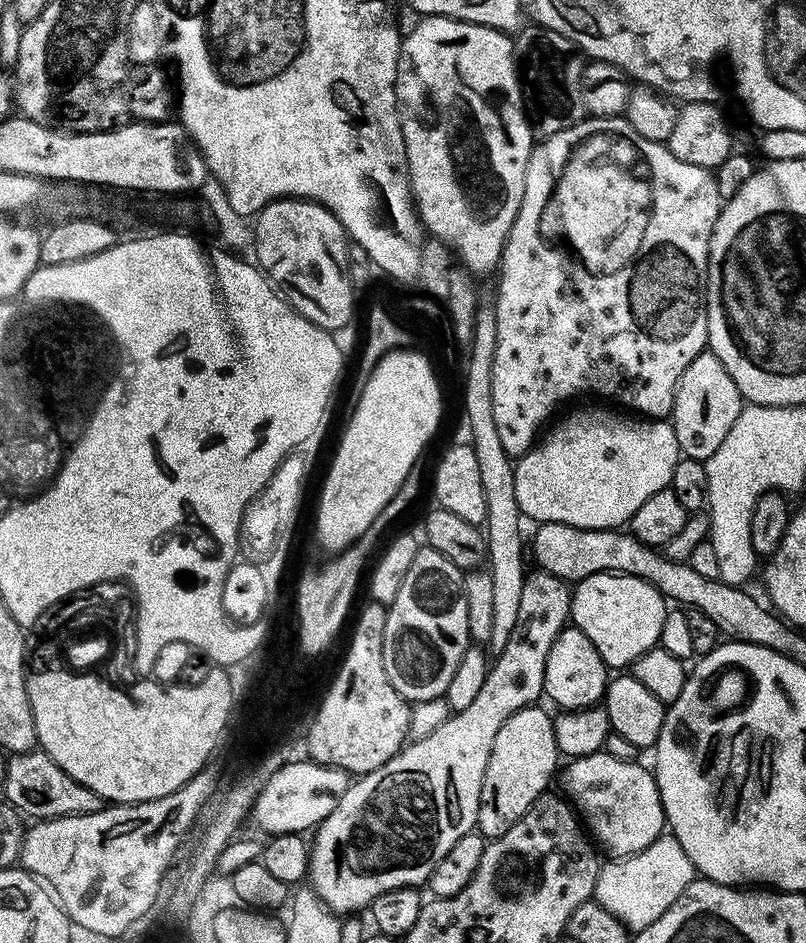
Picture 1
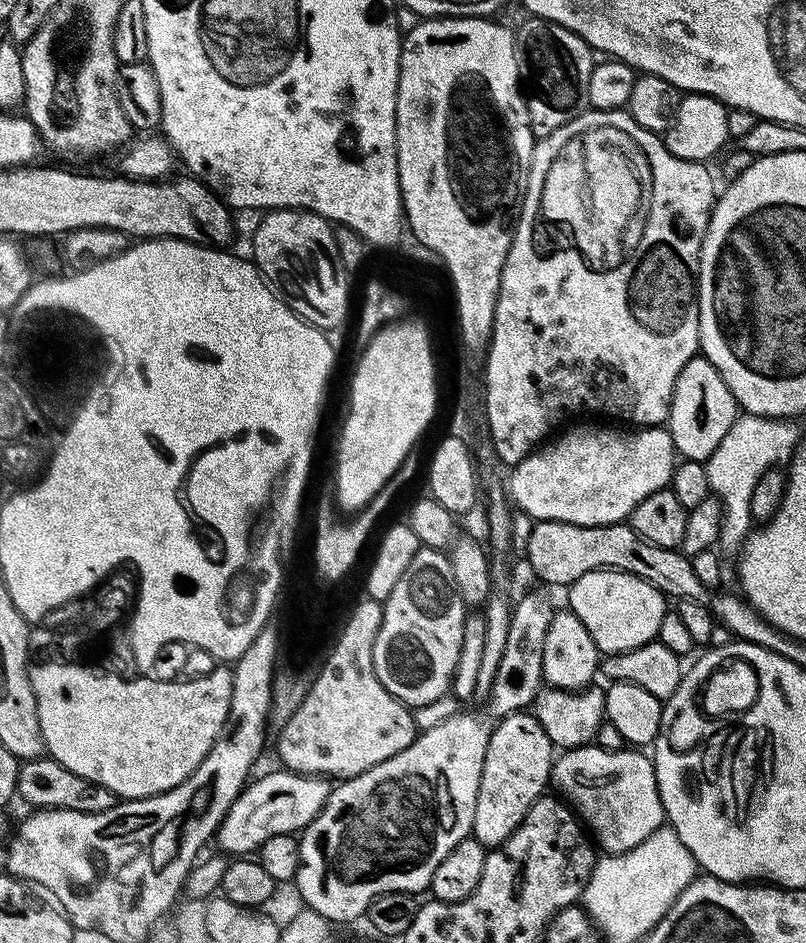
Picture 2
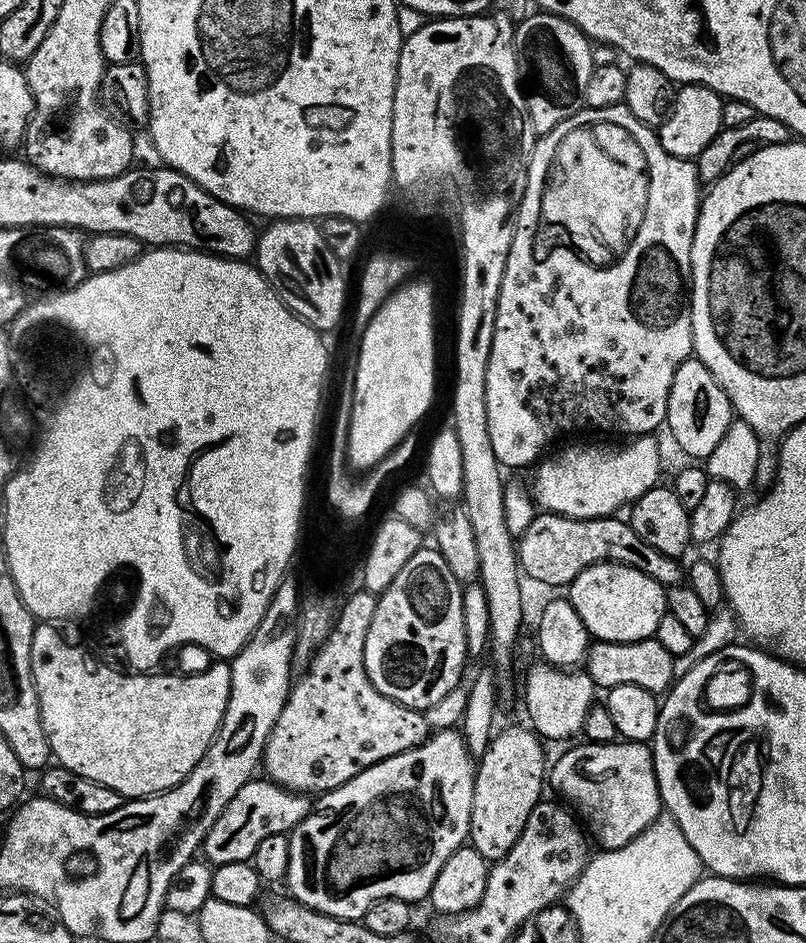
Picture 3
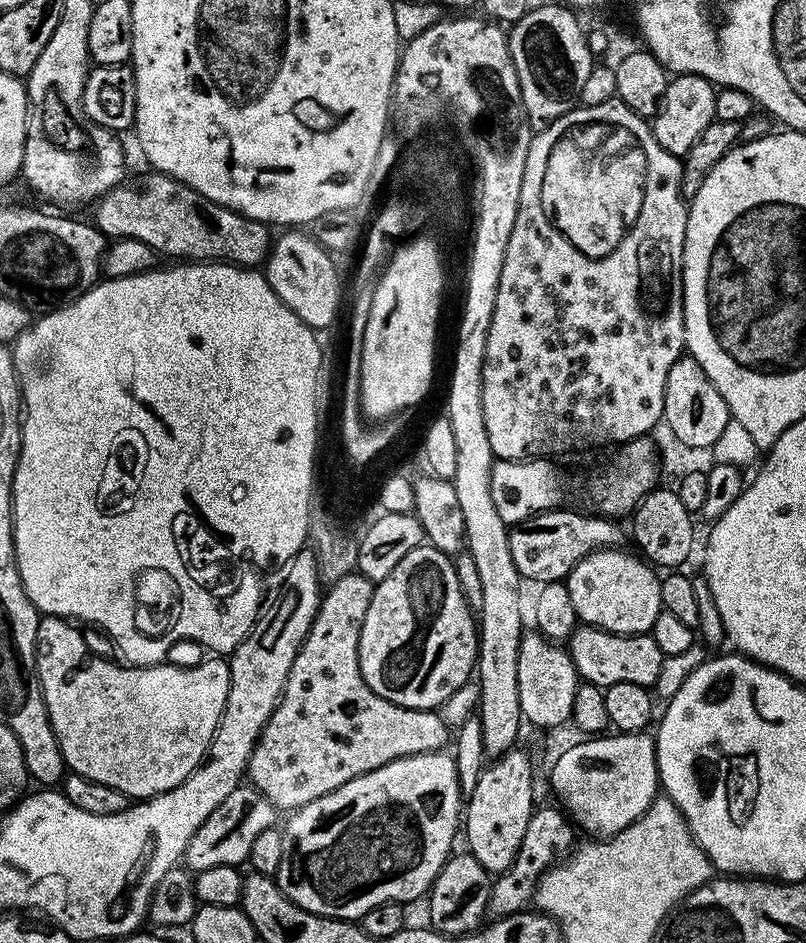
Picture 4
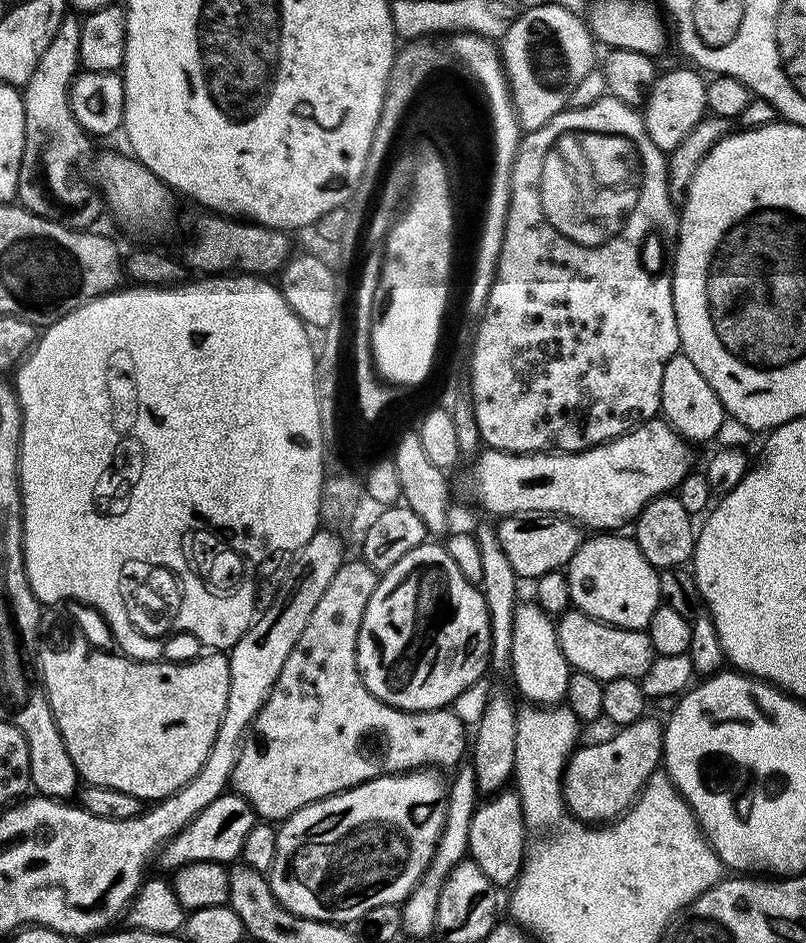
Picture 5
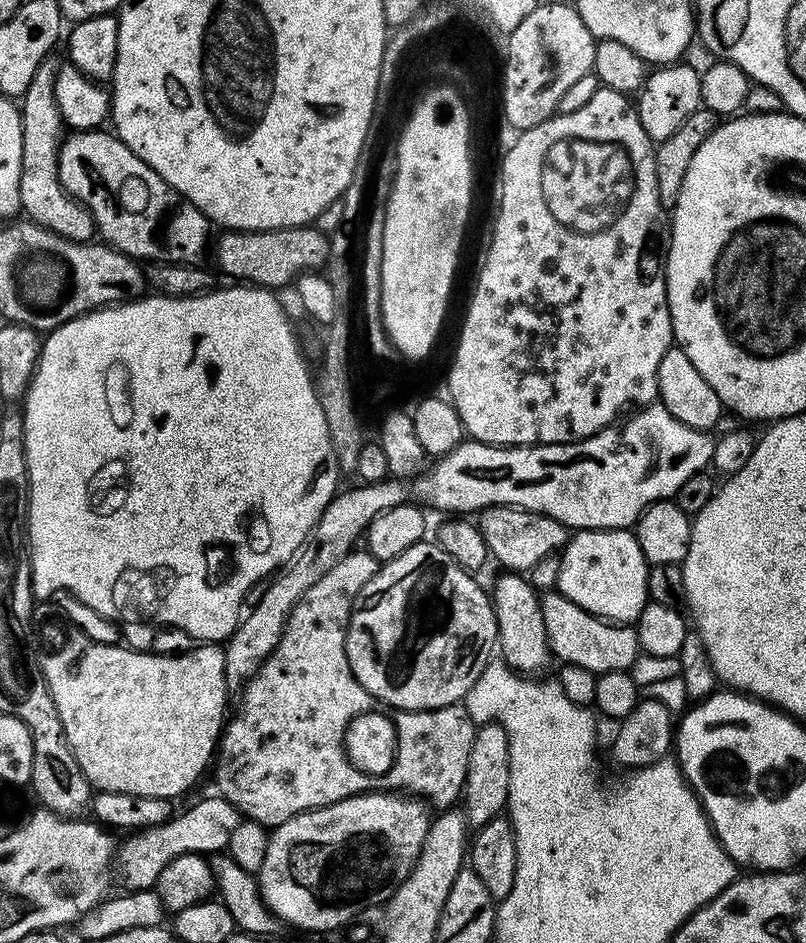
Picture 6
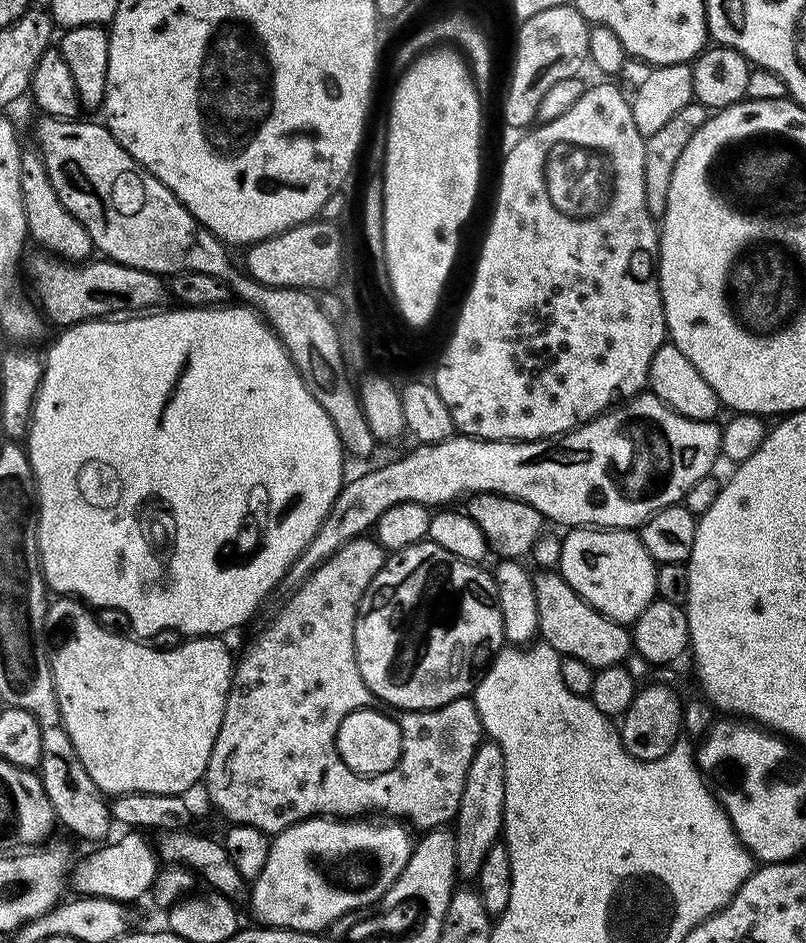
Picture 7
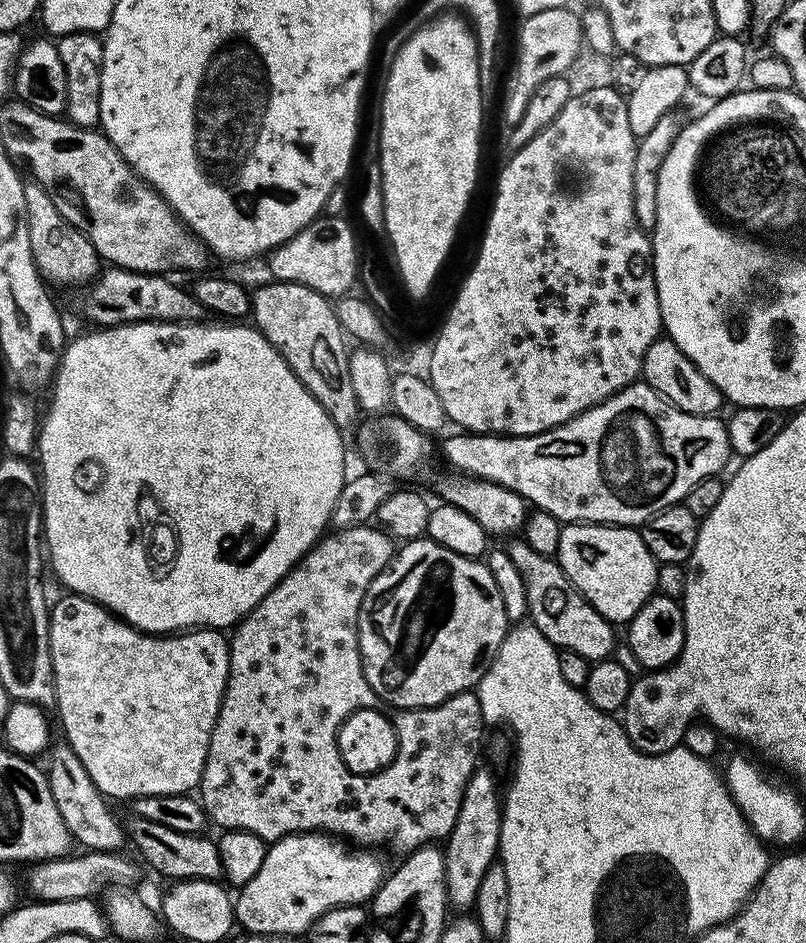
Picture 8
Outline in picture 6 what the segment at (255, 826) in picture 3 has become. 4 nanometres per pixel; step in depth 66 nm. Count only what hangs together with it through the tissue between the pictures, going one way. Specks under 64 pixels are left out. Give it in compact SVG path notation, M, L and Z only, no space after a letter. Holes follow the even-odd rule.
M211 794L205 800L200 800L197 804L192 804L184 813L173 815L172 819L164 824L159 824L153 828L143 829L135 834L127 837L128 845L123 845L122 851L118 856L118 876L124 879L125 889L139 890L151 889L156 883L158 874L162 874L170 862L174 862L174 858L178 858L182 854L220 854L227 849L230 838L234 835L234 830L238 830L242 817L240 811L236 809L230 802L226 802L224 797L219 794Z

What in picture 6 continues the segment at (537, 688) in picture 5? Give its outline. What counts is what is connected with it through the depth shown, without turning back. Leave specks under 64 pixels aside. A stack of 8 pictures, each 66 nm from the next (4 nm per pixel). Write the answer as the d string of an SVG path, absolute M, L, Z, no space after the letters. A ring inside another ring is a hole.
M505 571L496 580L494 603L498 622L498 652L503 663L520 674L540 674L550 661L550 649L546 632L546 622L542 616L542 606L537 589L533 588L527 575Z

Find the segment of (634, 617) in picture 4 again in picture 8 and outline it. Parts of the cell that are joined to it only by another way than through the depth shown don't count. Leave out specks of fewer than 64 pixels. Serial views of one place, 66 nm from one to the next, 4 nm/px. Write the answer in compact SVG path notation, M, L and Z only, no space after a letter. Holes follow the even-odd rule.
M583 522L565 523L560 529L560 541L558 542L556 556L562 566L562 570L566 574L566 578L570 578L570 582L586 598L586 602L590 602L590 606L594 606L594 610L598 610L598 614L602 614L605 620L612 621L613 625L627 625L628 621L634 618L634 614L638 614L638 610L642 610L644 603L656 592L656 569L658 561L652 557L650 550L646 550L646 542L642 542L639 531L635 527L617 526L614 524L586 524Z

